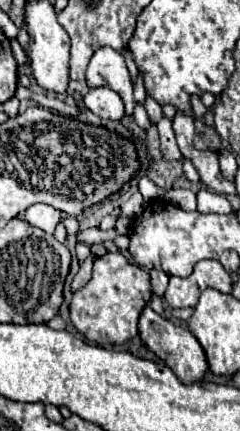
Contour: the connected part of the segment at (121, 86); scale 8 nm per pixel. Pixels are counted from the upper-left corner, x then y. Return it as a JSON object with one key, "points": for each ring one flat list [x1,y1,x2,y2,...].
{"points":[[102,47,98,49,90,65,86,69,86,83,88,87,110,87,114,89,126,103,126,115,134,115,134,99,132,99,132,79,126,69,122,53]]}

